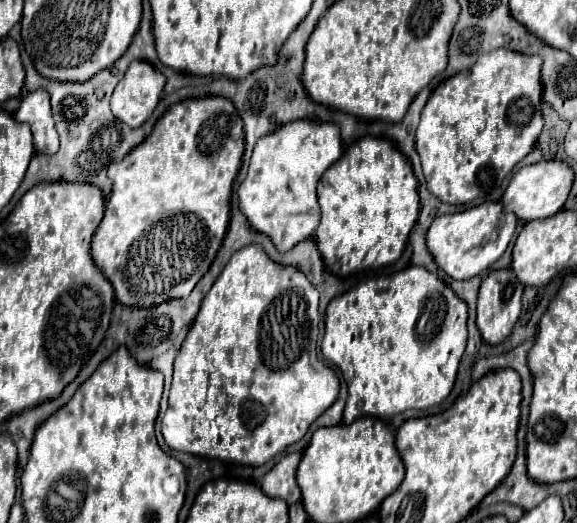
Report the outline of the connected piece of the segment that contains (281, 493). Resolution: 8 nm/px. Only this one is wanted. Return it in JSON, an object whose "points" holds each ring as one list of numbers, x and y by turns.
{"points":[[286,454,264,478,262,492,270,498,282,498,286,504,294,504,300,500,300,488,296,484,296,468,300,462,300,454]]}

